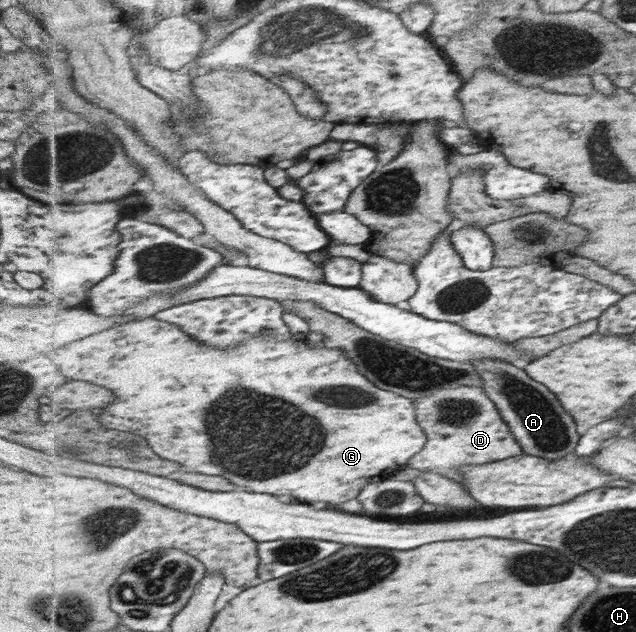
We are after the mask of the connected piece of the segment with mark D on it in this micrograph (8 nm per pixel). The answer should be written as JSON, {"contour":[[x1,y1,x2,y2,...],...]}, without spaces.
{"contour":[[479,386,453,389,429,389,425,397,414,399,418,421,428,435,425,448,409,461,408,467,443,475,465,485,459,468,469,465,493,464,523,454,511,426,504,420,496,402]]}

